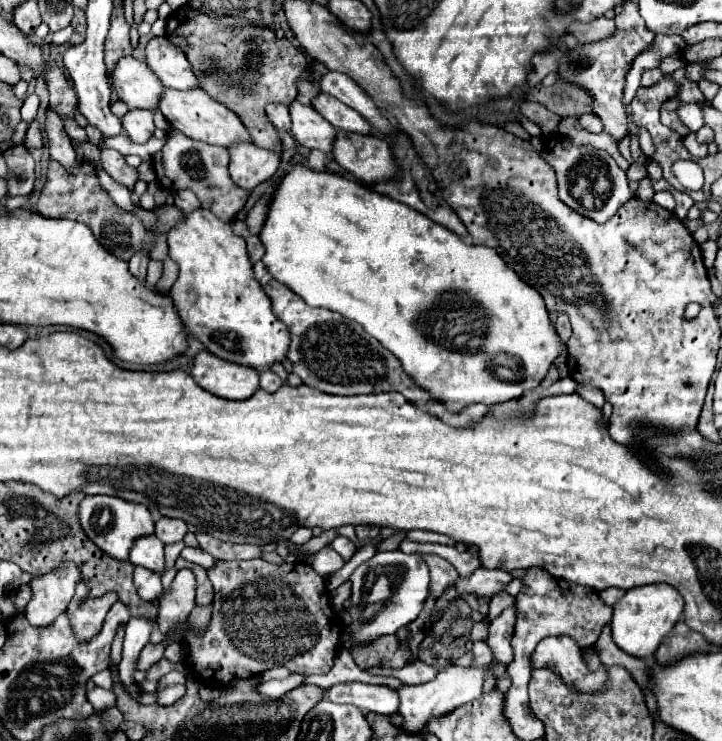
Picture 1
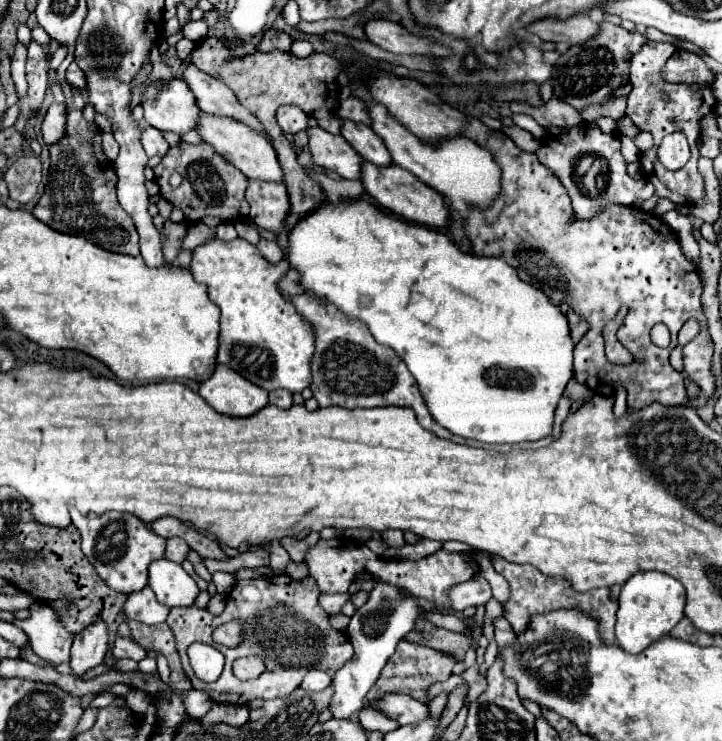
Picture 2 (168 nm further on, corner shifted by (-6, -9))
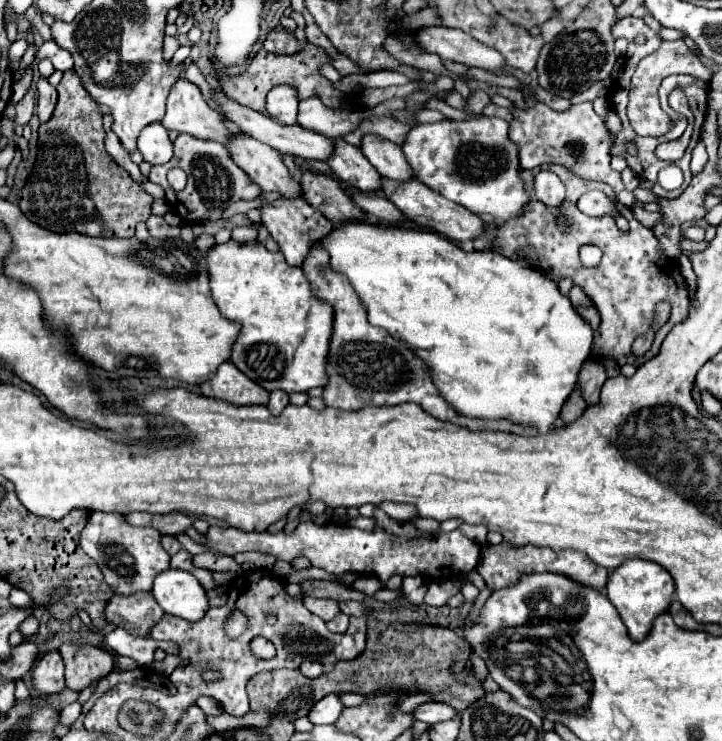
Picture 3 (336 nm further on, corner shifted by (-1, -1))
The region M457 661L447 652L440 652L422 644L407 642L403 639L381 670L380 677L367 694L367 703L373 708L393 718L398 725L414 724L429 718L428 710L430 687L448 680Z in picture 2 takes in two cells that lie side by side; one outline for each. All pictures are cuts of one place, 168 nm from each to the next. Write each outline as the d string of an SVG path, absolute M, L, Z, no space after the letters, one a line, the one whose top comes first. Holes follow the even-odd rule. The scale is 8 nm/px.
M403 639L396 646L396 650L381 670L380 677L367 694L367 703L376 702L386 694L406 694L418 702L428 704L430 687L436 683L448 680L452 675L452 668L457 661L447 652L440 652L422 644L407 642Z
M386 694L368 705L384 712L386 716L398 722L398 725L421 722L431 714L427 704L418 702L406 694Z

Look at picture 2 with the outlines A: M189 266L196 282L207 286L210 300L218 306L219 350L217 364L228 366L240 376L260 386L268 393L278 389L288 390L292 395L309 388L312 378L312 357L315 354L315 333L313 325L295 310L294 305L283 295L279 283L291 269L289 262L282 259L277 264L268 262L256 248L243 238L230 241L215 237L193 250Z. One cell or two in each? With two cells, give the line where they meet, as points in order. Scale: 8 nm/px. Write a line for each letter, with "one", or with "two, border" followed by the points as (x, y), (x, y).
A: one

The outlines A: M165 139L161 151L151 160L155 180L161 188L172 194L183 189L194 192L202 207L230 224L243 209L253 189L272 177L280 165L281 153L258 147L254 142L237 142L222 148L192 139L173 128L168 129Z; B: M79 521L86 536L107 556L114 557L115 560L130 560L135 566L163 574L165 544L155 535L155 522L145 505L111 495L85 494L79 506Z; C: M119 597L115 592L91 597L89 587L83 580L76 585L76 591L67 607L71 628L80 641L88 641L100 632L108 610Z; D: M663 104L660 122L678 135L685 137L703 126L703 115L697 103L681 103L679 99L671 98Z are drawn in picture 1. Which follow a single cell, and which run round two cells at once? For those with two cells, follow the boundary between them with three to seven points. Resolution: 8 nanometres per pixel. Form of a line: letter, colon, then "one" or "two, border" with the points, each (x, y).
A: two, border (228, 148), (227, 171), (229, 177), (249, 193)
B: two, border (154, 534), (149, 533), (139, 536), (132, 543), (128, 551), (129, 559)
C: one
D: two, border (680, 101), (675, 108), (677, 118), (691, 131)

